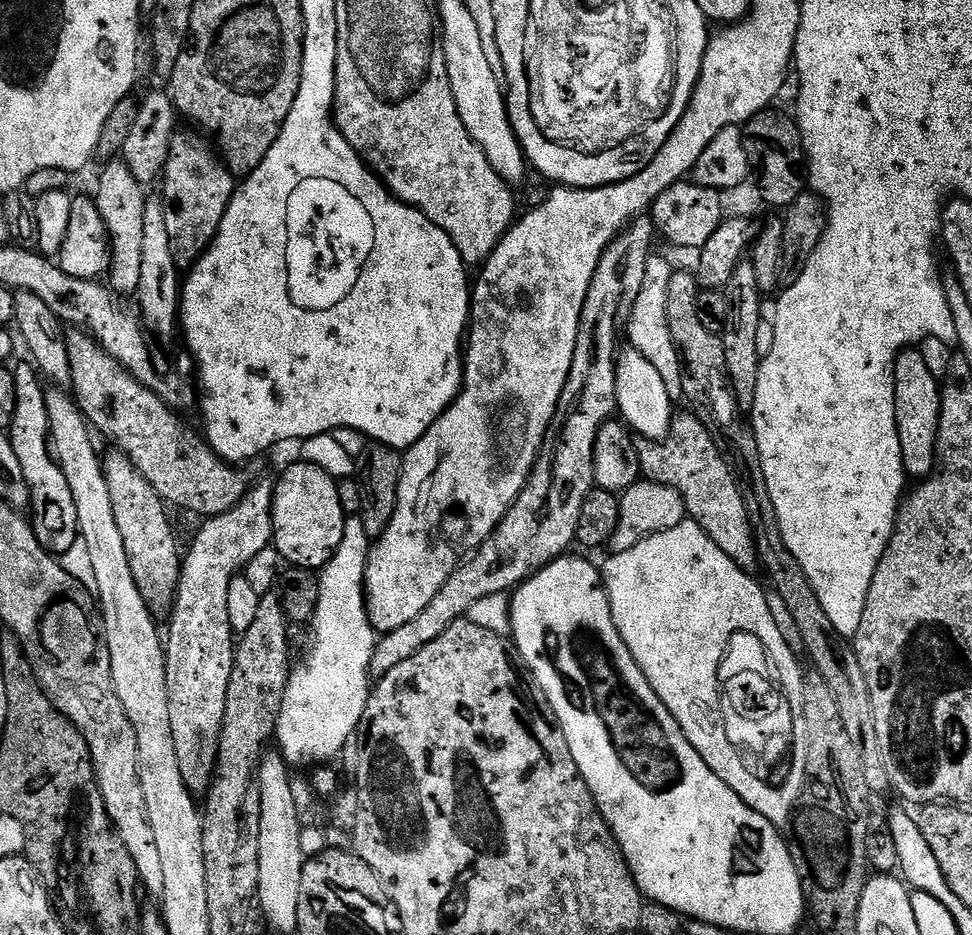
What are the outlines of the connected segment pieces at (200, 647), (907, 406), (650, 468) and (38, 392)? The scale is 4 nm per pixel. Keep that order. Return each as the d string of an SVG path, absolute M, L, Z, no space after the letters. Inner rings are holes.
M271 483L260 484L257 488L256 485L249 487L248 493L230 510L226 510L226 514L218 514L217 516L205 519L203 523L201 523L204 525L201 526L200 533L197 534L192 545L186 548L182 556L180 582L178 584L178 590L176 591L176 599L170 609L172 621L168 624L168 632L166 628L166 686L168 687L168 701L170 702L170 730L174 734L174 754L178 754L178 770L182 770L182 782L186 782L186 786L193 794L204 794L211 788L216 771L216 759L220 753L220 735L222 734L224 719L226 718L226 690L230 690L230 674L234 670L234 658L236 657L237 645L232 627L230 626L230 614L226 610L228 599L230 598L230 584L234 577L241 575L241 573L247 569L248 564L254 558L254 554L266 550L272 544L273 491L274 488Z
M919 347L905 348L896 359L896 425L902 446L904 471L909 477L927 478L936 467L936 435L940 421L941 381L926 366Z
M677 415L664 440L639 441L640 471L643 479L653 480L662 486L678 490L684 499L684 511L695 523L710 534L710 538L732 559L738 567L752 574L757 571L758 557L752 527L748 521L746 502L740 493L736 475L732 473L716 440L699 416Z
M32 366L15 369L16 373L16 409L14 422L10 429L14 454L18 454L18 462L22 462L22 474L26 474L26 486L32 489L30 505L30 523L36 532L38 542L47 552L59 554L70 550L78 539L78 509L74 507L74 494L70 494L70 486L66 482L66 474L56 465L52 456L48 438L48 415L46 414L46 388Z

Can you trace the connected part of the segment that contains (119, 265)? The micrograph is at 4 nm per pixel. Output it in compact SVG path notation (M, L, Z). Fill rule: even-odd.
M123 159L109 160L103 167L94 199L108 230L110 259L106 280L117 294L135 294L142 278L142 220L146 218L146 202L149 197L144 193L145 185L134 178L130 166Z

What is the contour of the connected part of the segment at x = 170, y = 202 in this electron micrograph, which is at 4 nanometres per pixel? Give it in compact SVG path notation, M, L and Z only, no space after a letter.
M177 131L162 177L166 232L170 234L170 250L180 270L191 268L212 244L232 200L232 193L238 187L213 145L203 135L192 132Z

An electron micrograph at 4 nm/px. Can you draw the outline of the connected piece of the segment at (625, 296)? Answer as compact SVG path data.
M637 218L617 236L616 241L604 251L598 262L598 270L594 270L594 278L590 282L590 290L586 294L586 302L582 306L582 318L578 326L578 342L574 350L574 362L570 362L570 374L566 386L562 390L562 398L556 407L556 416L548 428L548 436L544 439L544 447L540 449L540 458L536 468L528 479L528 484L522 494L514 502L514 506L502 518L499 526L492 531L491 538L476 549L457 567L456 571L434 594L430 606L418 614L406 626L398 626L398 630L383 633L376 641L373 650L371 675L379 678L390 674L398 662L406 662L422 646L434 642L456 620L467 617L470 606L482 598L490 598L490 594L511 593L513 589L535 576L552 560L559 560L569 551L568 547L576 544L578 518L582 514L582 506L592 493L596 479L594 478L594 448L598 432L605 422L617 415L616 406L616 358L622 344L622 325L630 318L634 310L634 302L638 302L638 294L642 290L642 282L646 279L646 266L650 259L654 225L651 219Z

